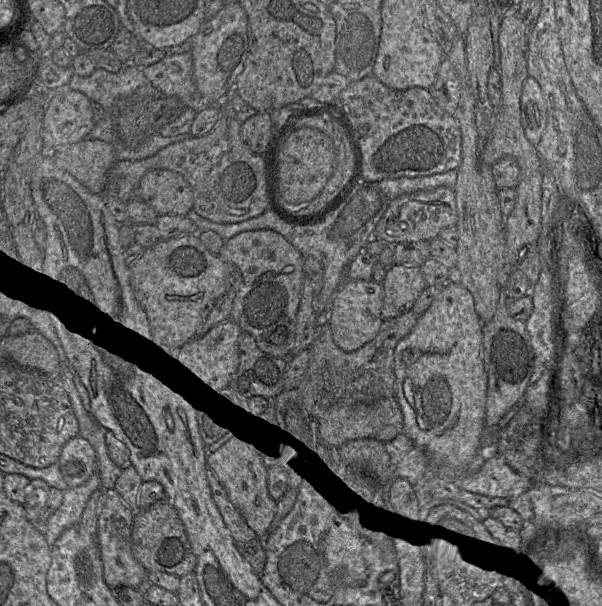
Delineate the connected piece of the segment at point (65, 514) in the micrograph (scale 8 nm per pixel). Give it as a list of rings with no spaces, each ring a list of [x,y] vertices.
[[[95,471],[83,484],[67,488],[63,492],[63,501],[59,508],[48,519],[44,527],[40,527],[50,550],[61,533],[72,526],[79,526],[82,513],[92,493],[100,487],[100,477]]]

